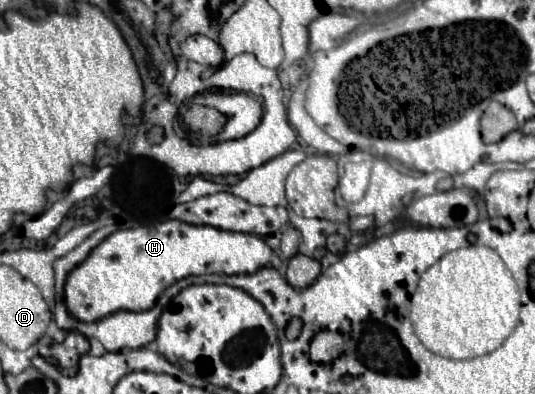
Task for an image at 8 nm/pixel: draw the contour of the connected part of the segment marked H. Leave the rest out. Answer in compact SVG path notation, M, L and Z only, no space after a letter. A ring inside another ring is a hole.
M180 220L126 228L110 234L68 274L66 308L82 322L94 322L118 310L150 310L168 286L186 276L250 274L268 264L278 268L280 258L258 236L212 226L194 226Z

